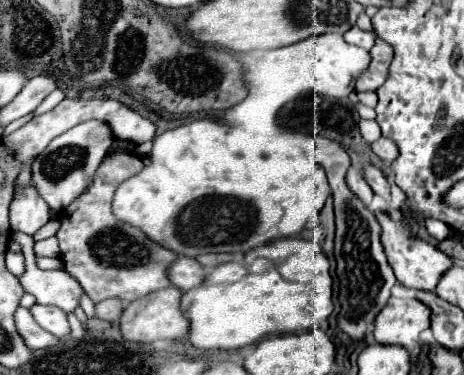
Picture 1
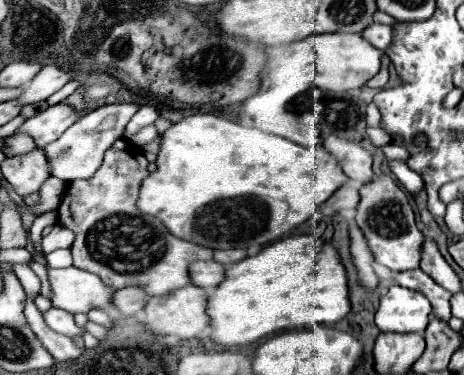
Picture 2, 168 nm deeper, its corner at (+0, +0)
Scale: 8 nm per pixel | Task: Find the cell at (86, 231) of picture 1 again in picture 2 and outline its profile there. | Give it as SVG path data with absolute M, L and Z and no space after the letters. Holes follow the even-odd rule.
M116 141L104 155L102 167L94 173L92 179L88 181L76 181L70 183L64 201L58 207L58 223L68 227L74 233L74 243L72 243L72 255L74 255L74 265L78 269L96 273L108 287L114 291L122 287L142 287L148 297L154 295L166 295L174 289L180 289L190 283L188 277L188 265L192 261L208 261L212 259L212 251L204 247L196 247L194 243L176 239L174 235L168 233L168 229L150 215L144 215L142 223L142 213L134 207L136 203L136 193L140 187L140 181L148 175L148 161L140 153L140 149L128 141Z

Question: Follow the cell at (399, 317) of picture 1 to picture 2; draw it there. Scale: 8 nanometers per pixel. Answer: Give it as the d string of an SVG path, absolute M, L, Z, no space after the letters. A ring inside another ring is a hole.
M392 285L376 311L376 325L384 333L424 333L430 321L430 303L424 295Z

